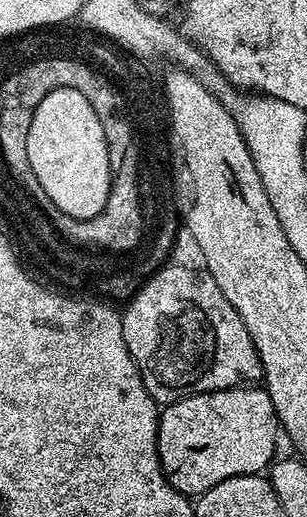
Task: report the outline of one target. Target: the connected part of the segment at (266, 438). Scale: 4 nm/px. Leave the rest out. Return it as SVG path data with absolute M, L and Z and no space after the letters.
M264 387L220 389L214 393L196 393L178 401L168 402L157 418L157 446L163 475L180 493L200 495L223 479L261 475L268 470L277 449L279 422L277 412Z

